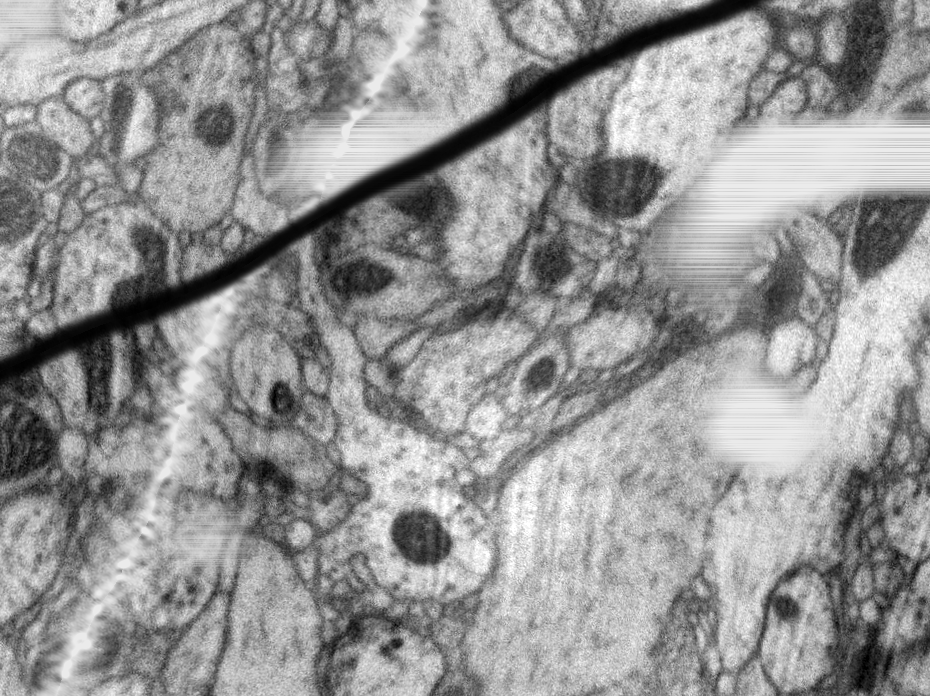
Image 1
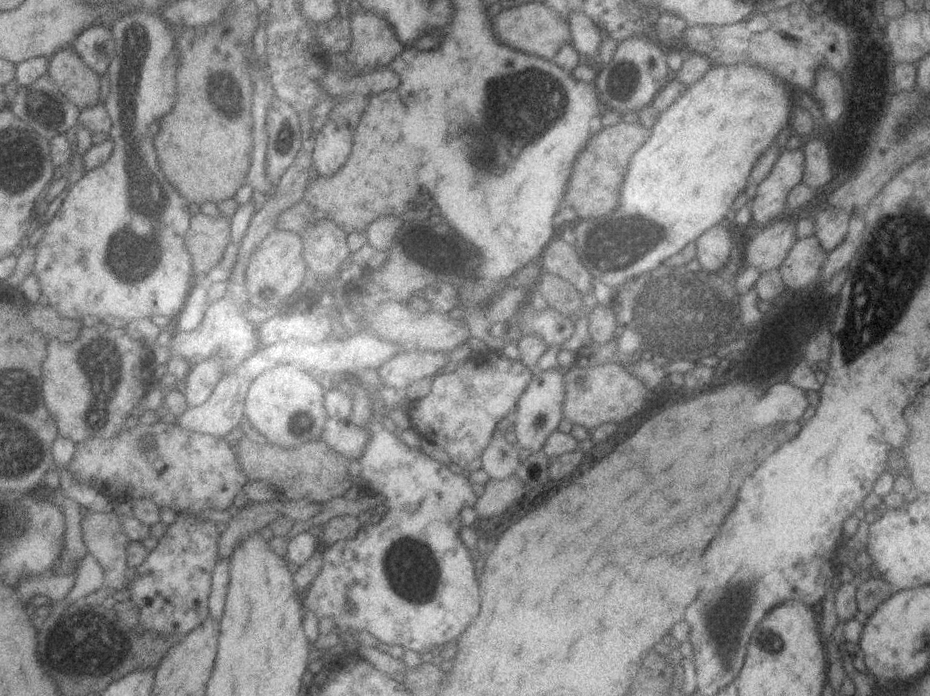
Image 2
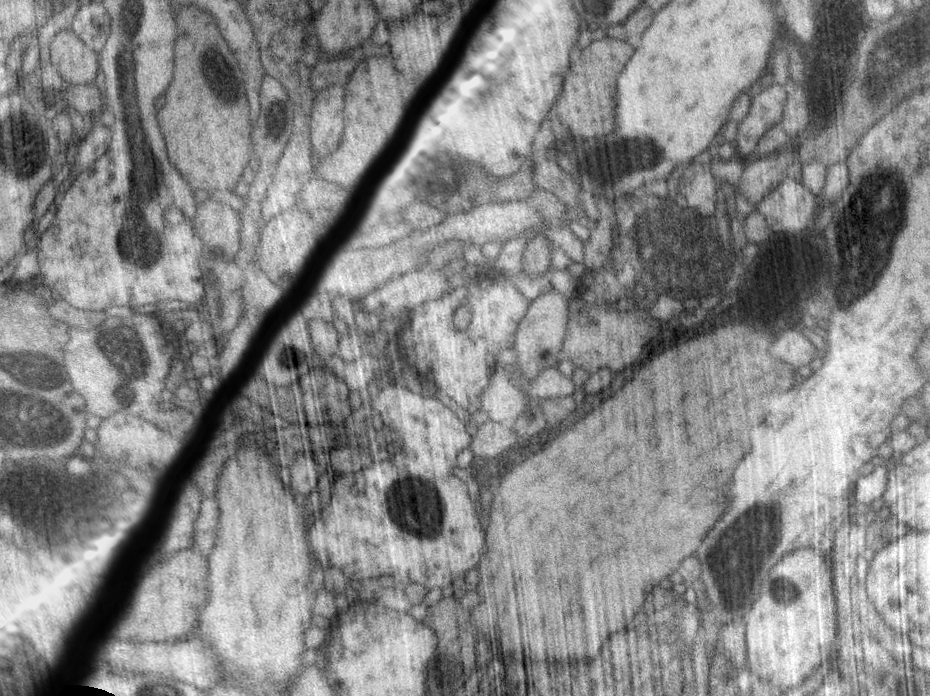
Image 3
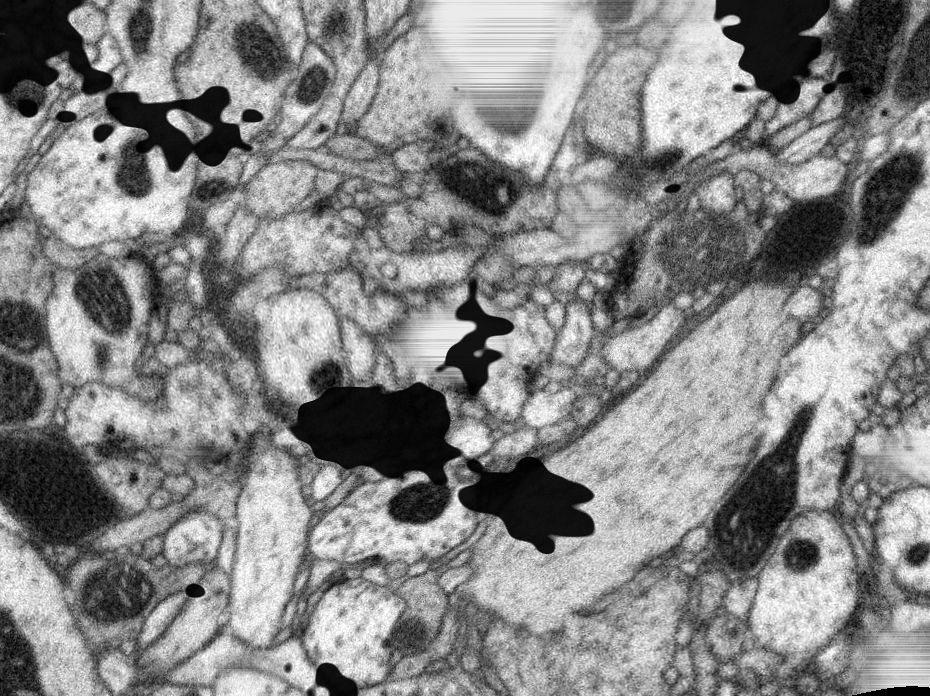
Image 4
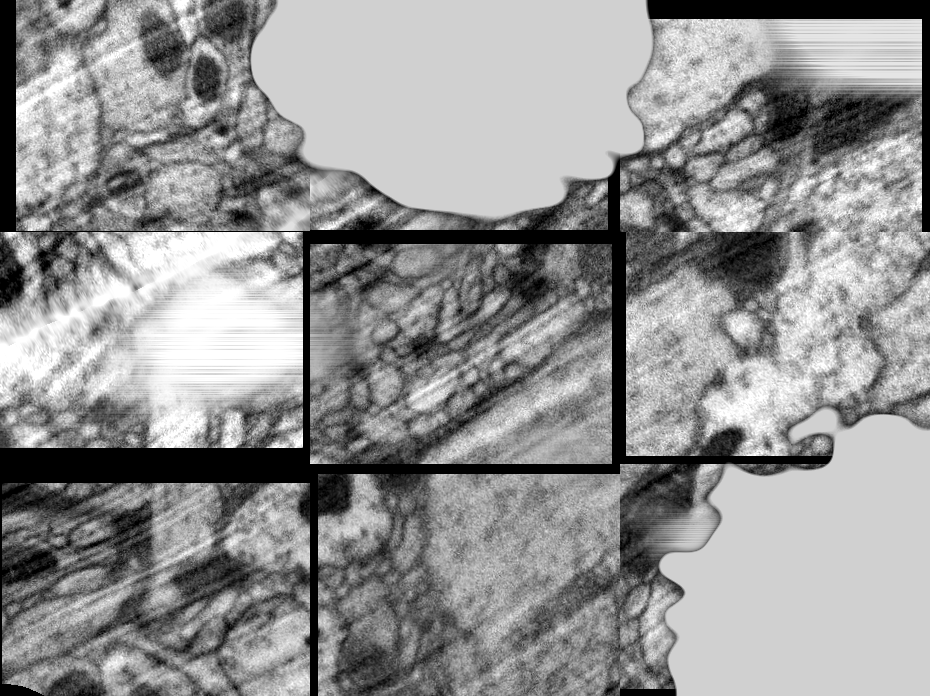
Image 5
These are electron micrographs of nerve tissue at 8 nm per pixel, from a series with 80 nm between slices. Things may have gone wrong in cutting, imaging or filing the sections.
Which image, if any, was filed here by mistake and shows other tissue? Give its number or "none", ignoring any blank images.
none

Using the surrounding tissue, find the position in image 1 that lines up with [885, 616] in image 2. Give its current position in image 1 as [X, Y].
[901, 589]

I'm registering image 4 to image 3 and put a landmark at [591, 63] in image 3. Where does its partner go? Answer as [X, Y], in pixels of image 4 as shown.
[605, 73]

